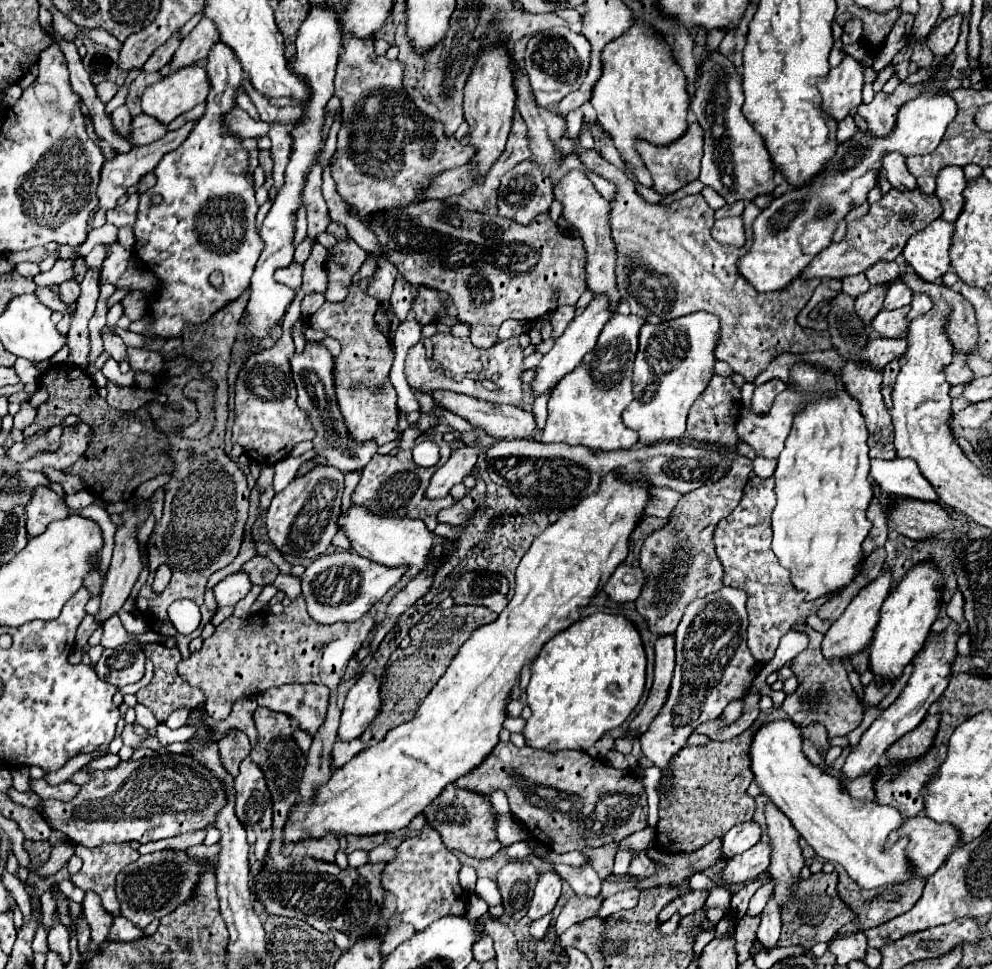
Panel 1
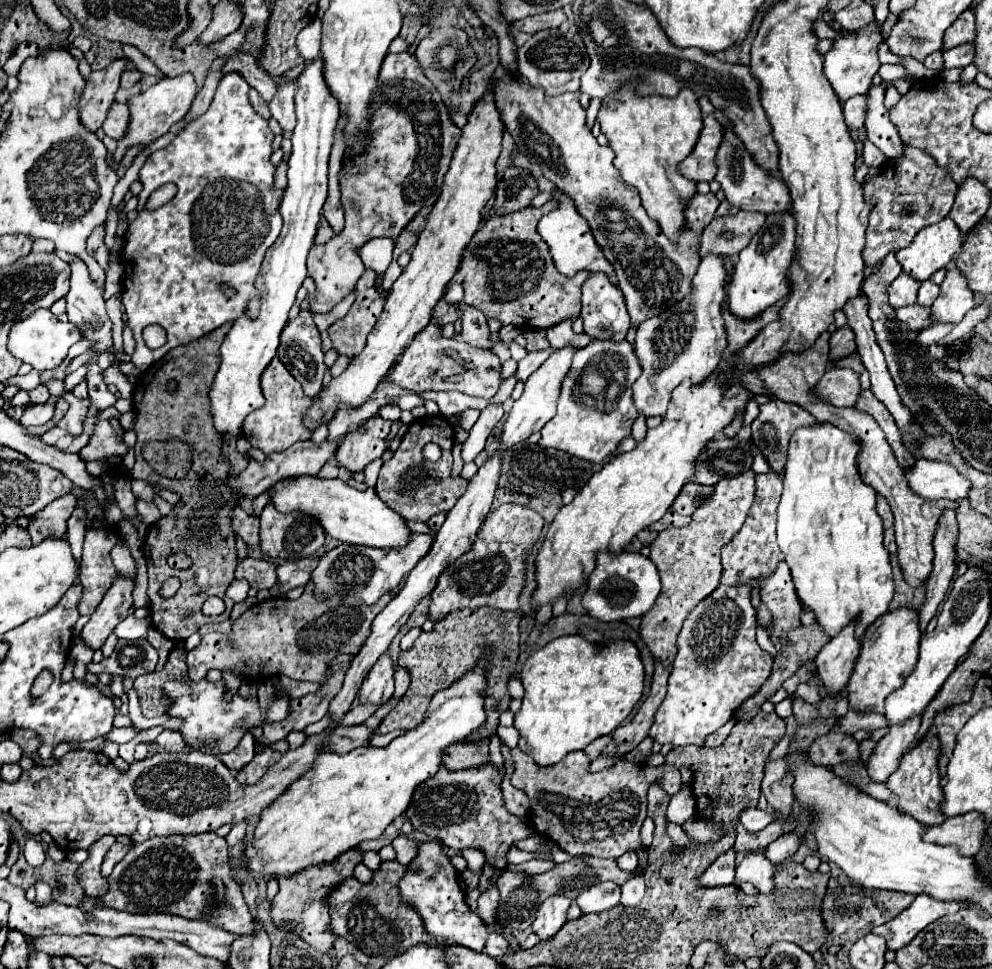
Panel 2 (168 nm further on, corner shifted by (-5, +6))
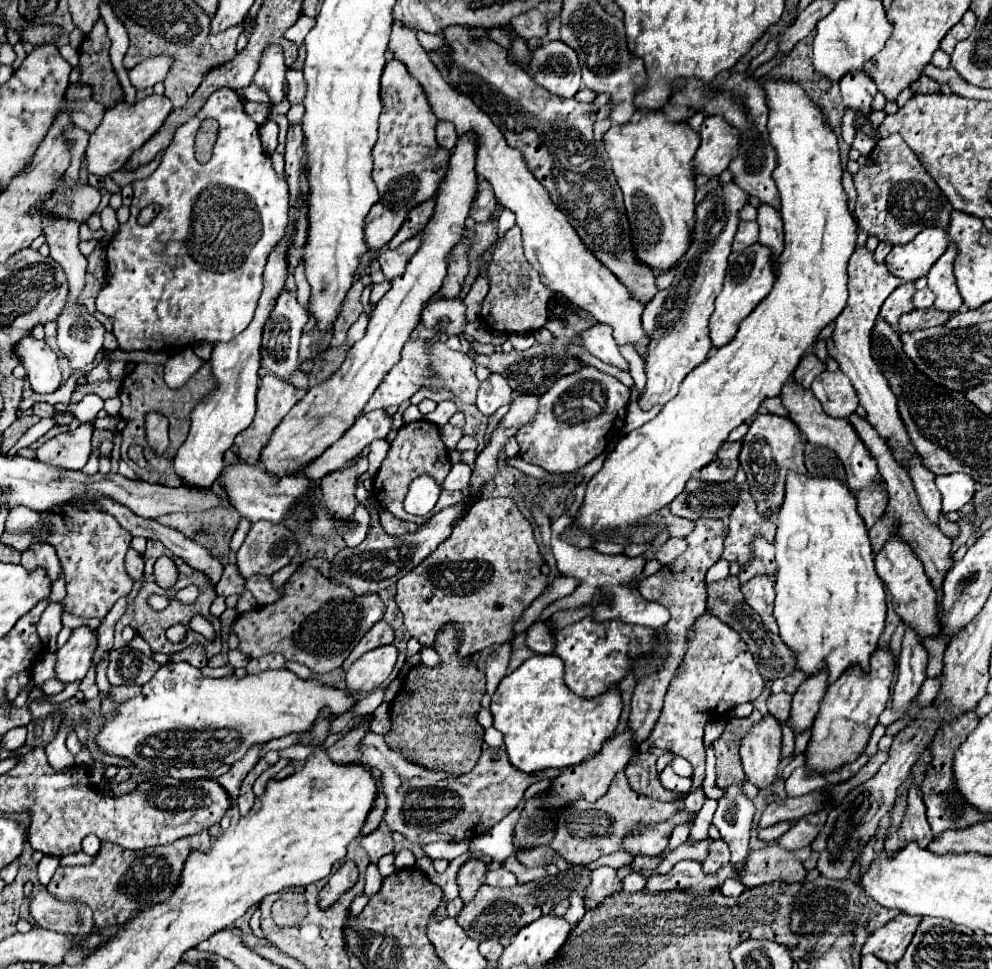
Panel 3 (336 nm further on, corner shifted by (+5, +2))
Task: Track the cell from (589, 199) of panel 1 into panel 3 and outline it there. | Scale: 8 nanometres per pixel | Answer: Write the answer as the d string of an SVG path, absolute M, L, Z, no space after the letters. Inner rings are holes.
M595 322L593 326L589 326L589 330L583 330L577 336L577 342L583 344L599 360L613 364L613 366L619 366L621 370L629 370L629 364L619 354L619 346L617 346L609 326L601 326L601 322Z

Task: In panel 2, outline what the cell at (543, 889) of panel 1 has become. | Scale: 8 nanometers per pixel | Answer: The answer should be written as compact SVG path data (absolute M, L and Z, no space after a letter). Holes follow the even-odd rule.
M553 894L551 898L547 898L547 902L543 902L543 906L537 910L535 922L531 924L533 934L537 934L539 940L553 938L561 930L561 926L569 920L567 918L569 904L571 900L565 898L563 894Z

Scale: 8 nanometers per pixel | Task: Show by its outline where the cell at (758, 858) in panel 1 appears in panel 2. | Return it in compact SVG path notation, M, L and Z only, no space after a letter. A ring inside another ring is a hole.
M795 832L783 834L783 836L777 838L775 842L771 842L771 846L767 846L765 854L767 854L767 858L769 858L773 864L781 864L781 862L785 862L789 856L793 856L801 844L803 844L803 838L797 836Z

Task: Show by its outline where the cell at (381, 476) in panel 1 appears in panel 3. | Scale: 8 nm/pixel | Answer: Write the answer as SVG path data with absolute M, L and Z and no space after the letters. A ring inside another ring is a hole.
M425 420L405 424L405 426L399 428L395 440L391 442L389 454L383 460L379 472L377 472L375 480L373 480L373 496L375 496L375 500L379 502L381 508L389 510L399 520L407 520L407 522L415 522L415 524L425 524L439 510L445 510L445 508L455 506L457 502L461 502L463 500L463 492L449 492L449 490L441 488L441 496L439 496L435 508L429 514L425 514L425 516L413 516L413 514L407 514L405 508L403 508L403 500L405 500L405 494L409 490L409 484L413 482L413 478L423 476L423 474L431 476L437 484L443 484L443 480L445 480L445 476L447 476L449 470L451 470L449 452L445 448L445 444L441 442L439 426L433 424L433 422L425 422Z

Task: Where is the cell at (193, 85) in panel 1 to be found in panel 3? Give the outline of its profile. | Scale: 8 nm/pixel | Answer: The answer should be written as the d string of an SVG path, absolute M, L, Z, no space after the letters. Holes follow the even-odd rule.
M145 96L143 100L129 104L129 102L119 102L117 106L109 108L105 112L103 122L99 128L91 134L89 146L87 146L87 162L89 162L89 172L99 174L99 176L109 176L115 170L121 170L127 162L127 158L139 150L165 122L165 118L171 114L173 104L165 96Z

